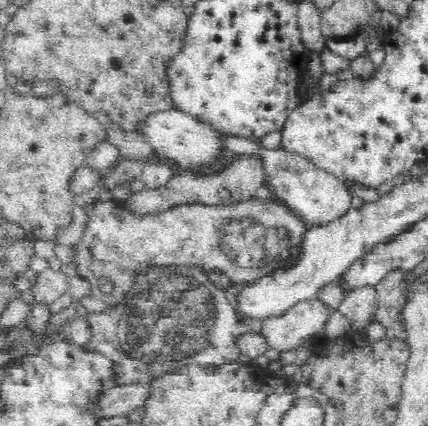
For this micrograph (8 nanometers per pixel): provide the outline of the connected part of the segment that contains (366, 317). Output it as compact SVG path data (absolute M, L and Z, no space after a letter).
M364 284L360 288L347 290L336 310L348 319L351 331L362 333L364 328L373 321L376 302L375 287Z

